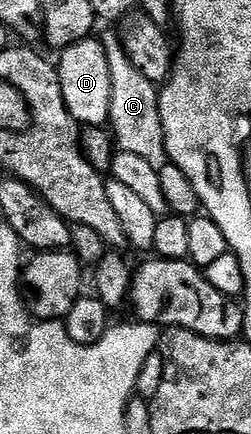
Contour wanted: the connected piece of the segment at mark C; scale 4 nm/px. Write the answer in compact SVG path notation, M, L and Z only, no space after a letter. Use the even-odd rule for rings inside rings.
M114 29L100 34L99 40L104 44L111 73L109 128L118 149L141 156L156 169L167 166L169 161L165 146L165 134L162 132L161 126L160 93L156 83L147 80L127 60L125 49L121 44L121 37Z

